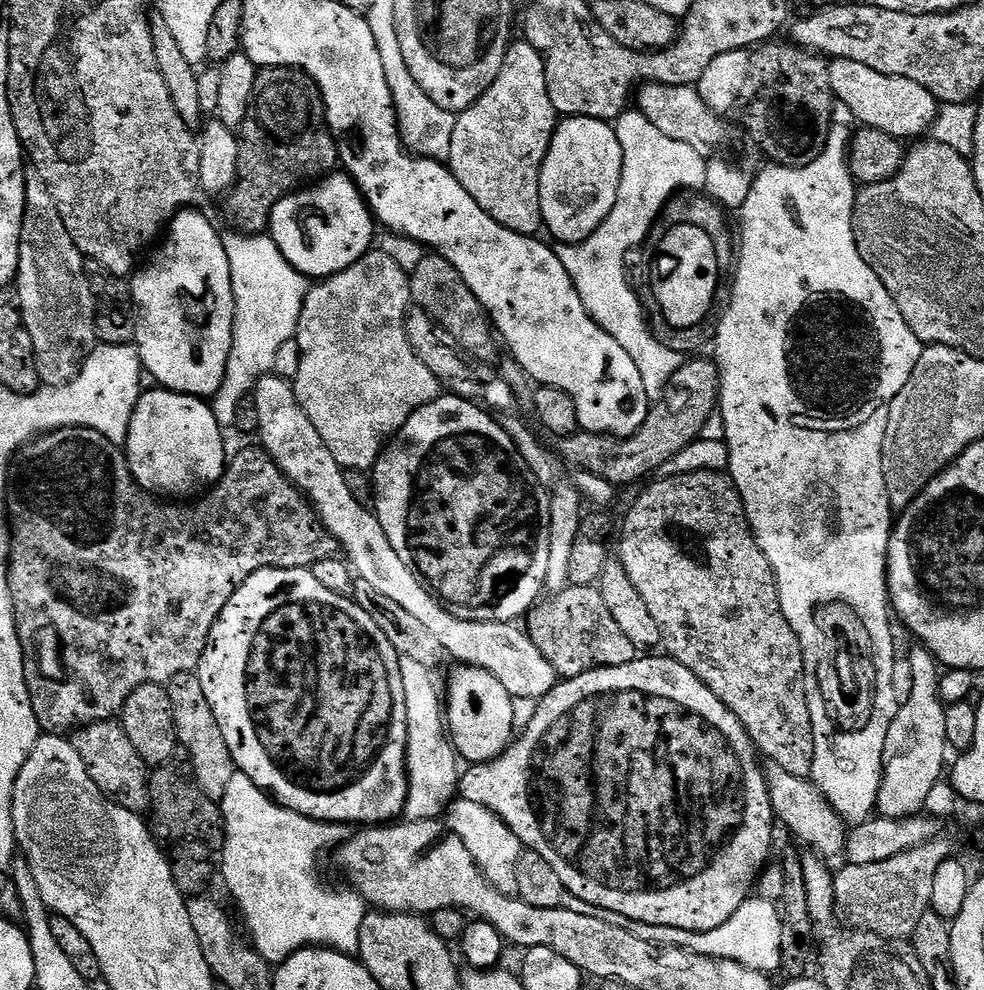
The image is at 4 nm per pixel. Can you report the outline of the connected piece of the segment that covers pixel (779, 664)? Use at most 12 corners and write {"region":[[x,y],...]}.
{"region":[[724,472],[660,476],[618,561],[662,648],[811,777],[803,650]]}

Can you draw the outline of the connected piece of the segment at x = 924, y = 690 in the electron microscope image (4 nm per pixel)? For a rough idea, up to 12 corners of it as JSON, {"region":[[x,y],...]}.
{"region":[[906,652],[914,687],[886,734],[876,812],[919,816],[950,751],[941,665]]}

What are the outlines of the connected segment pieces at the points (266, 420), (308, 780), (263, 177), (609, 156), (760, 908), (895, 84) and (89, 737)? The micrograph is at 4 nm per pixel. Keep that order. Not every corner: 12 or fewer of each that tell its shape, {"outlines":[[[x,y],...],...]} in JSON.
{"outlines":[[[256,383],[259,443],[363,583],[512,697],[558,683],[513,623],[458,618],[346,486],[295,387]],[[263,568],[200,659],[283,808],[408,801],[400,658],[311,570]],[[298,68],[256,73],[238,129],[233,229],[337,167],[318,86]],[[561,119],[540,171],[543,227],[581,244],[614,210],[609,121]],[[749,898],[709,932],[615,923],[634,938],[779,973],[775,903]],[[853,60],[829,63],[832,95],[857,125],[908,142],[935,125],[918,82]],[[115,719],[71,741],[94,786],[149,811],[150,766]]]}

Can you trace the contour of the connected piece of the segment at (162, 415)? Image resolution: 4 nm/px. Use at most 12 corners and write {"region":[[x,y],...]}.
{"region":[[141,391],[126,455],[165,497],[219,484],[225,429],[199,396]]}

